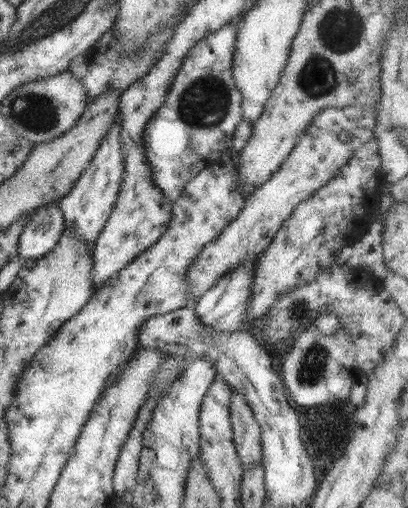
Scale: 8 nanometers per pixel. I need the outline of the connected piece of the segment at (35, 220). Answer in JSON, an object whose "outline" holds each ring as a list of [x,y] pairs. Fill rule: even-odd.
{"outline":[[[56,203],[36,208],[21,231],[19,257],[26,260],[44,257],[56,247],[65,226],[62,210]]]}

